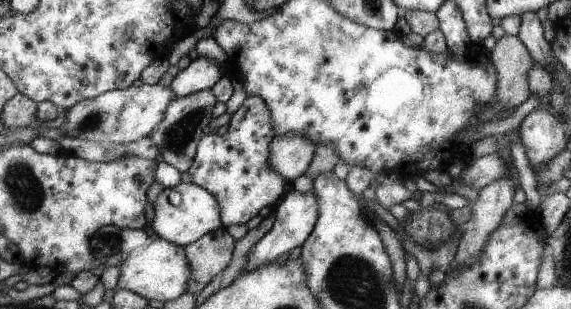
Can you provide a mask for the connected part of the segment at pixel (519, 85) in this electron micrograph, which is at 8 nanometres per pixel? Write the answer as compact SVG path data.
M504 34L490 53L489 61L497 76L490 104L498 113L507 112L529 96L527 72L534 66L533 60L516 35Z

